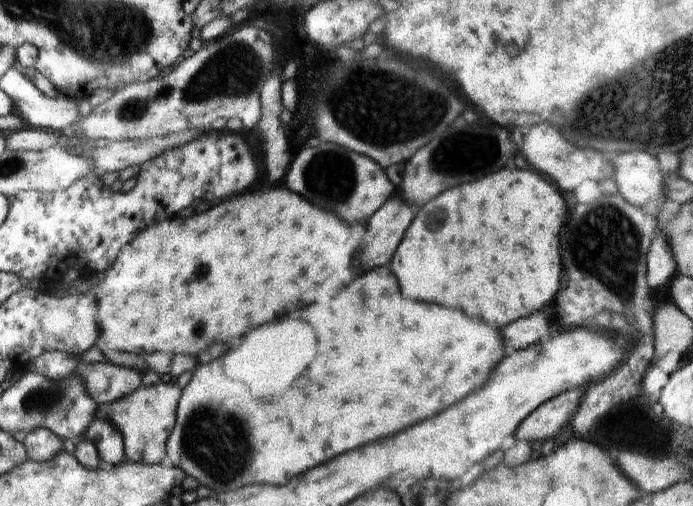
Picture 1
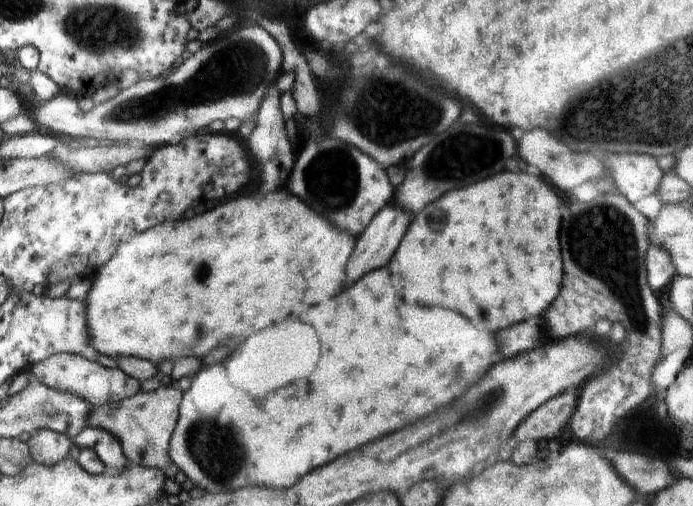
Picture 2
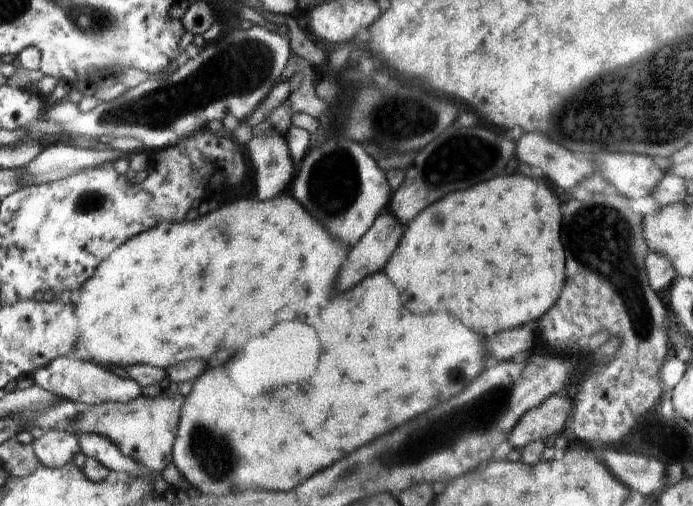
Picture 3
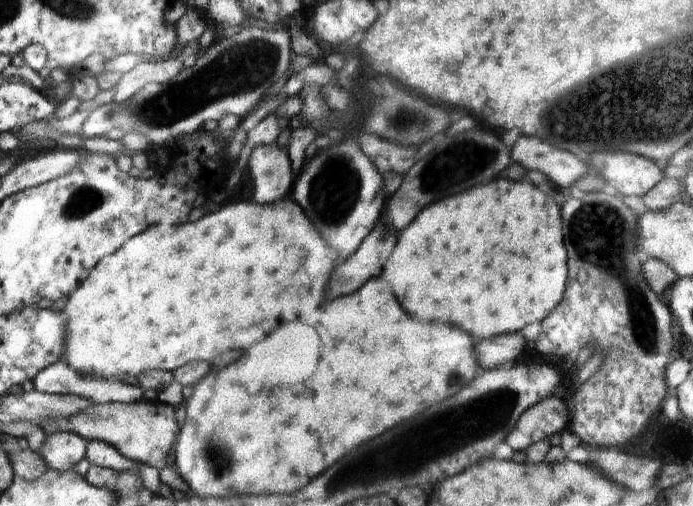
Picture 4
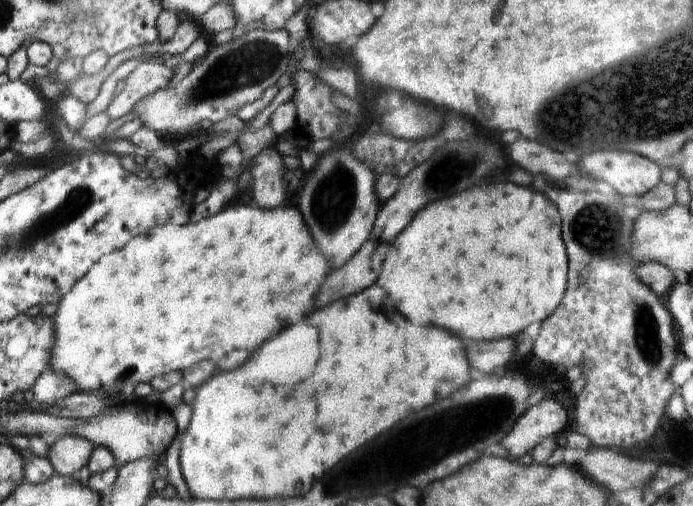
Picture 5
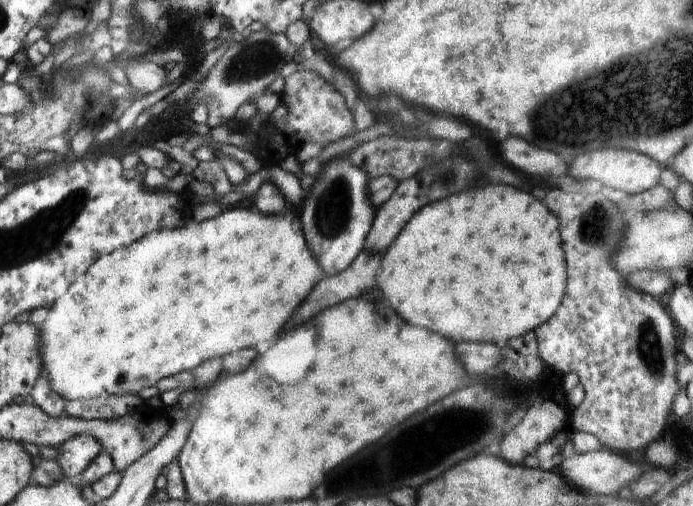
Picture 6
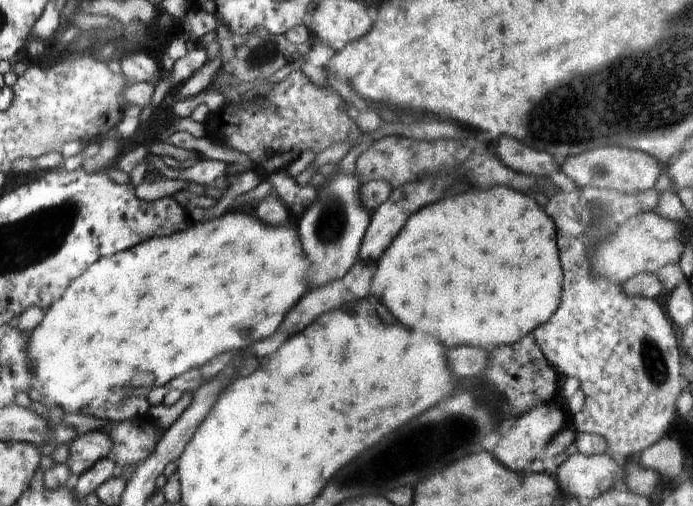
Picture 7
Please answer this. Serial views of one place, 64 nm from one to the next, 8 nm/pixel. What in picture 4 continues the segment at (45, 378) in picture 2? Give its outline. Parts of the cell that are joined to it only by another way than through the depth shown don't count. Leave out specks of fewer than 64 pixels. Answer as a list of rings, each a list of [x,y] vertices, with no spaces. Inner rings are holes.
[[[62,360],[39,371],[32,382],[39,392],[54,395],[73,395],[93,405],[103,403],[134,403],[143,400],[144,393],[138,386],[129,385],[117,379],[102,379],[101,377],[78,373]]]

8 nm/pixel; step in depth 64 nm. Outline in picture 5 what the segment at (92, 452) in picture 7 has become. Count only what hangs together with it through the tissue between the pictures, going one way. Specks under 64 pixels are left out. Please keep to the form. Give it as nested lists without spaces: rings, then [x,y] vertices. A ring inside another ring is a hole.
[[[70,435],[62,436],[48,446],[48,460],[55,472],[62,476],[74,476],[87,466],[95,445],[84,437]]]

